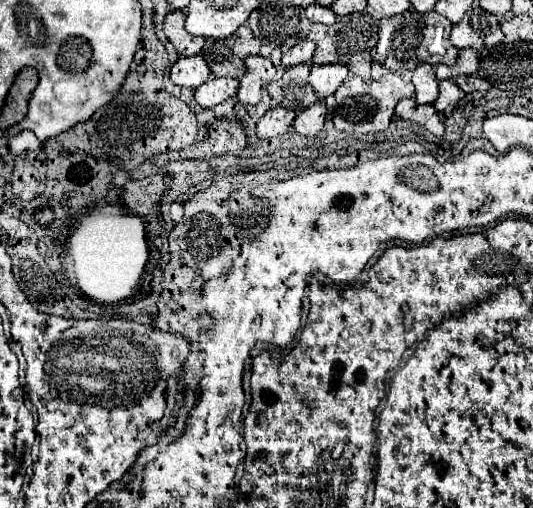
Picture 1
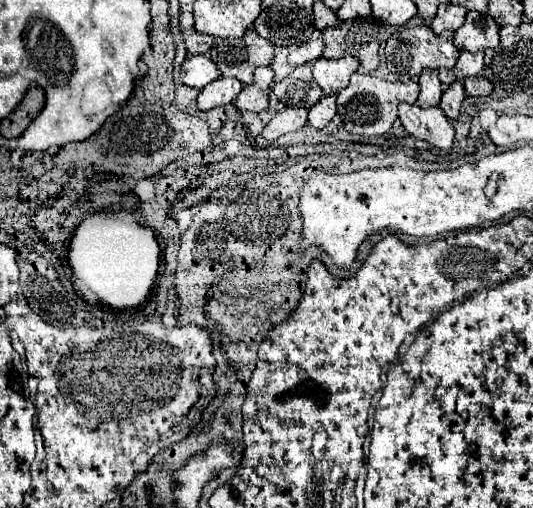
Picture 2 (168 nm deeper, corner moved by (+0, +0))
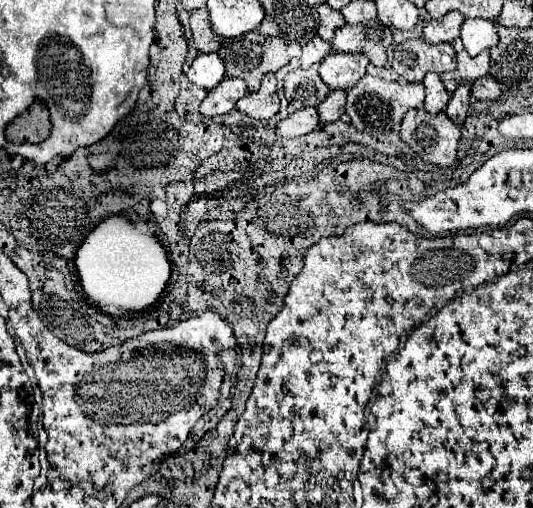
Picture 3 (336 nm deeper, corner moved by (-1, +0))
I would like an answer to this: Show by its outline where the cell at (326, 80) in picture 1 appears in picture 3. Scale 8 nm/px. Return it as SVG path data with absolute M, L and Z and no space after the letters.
M331 52L319 68L319 74L323 82L331 90L349 90L361 80L369 64L369 58L365 54L343 54L343 52Z

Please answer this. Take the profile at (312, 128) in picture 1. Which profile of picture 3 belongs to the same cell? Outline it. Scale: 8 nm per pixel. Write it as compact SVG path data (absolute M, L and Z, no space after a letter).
M337 90L337 92L331 92L319 106L319 118L321 122L335 122L339 120L343 114L345 114L345 90Z

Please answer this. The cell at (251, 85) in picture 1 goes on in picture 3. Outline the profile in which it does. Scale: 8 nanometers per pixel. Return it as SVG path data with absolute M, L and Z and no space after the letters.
M265 74L261 88L245 94L237 102L237 110L251 118L273 118L279 112L279 94L275 84L275 74Z

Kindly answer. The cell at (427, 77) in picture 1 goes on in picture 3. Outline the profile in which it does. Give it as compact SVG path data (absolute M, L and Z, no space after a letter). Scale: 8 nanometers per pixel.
M429 72L423 80L423 86L425 86L425 110L429 114L437 114L437 112L443 112L447 108L447 102L451 98L451 94L445 90L439 74L435 72Z

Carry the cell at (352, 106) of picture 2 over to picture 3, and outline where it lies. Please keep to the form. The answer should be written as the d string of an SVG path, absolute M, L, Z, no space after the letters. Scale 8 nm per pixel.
M365 74L349 92L347 92L347 116L351 118L351 124L367 134L383 134L389 132L395 124L399 124L409 108L423 108L425 92L421 82L413 84L399 84L399 82L387 82L377 76Z

